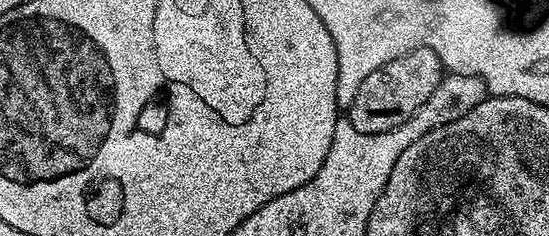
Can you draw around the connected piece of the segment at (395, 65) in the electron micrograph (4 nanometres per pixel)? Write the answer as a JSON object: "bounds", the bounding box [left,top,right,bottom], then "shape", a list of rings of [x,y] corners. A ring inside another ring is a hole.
{"bounds":[349,47,444,135],"shape":[[[417,47],[393,59],[393,63],[377,67],[377,71],[373,71],[373,75],[368,75],[365,83],[361,83],[357,95],[353,95],[349,110],[353,127],[365,135],[377,135],[405,123],[405,119],[409,119],[409,115],[413,115],[413,111],[417,111],[417,107],[421,107],[421,103],[425,103],[433,91],[437,91],[437,83],[441,83],[444,75],[441,59],[429,47]]]}

